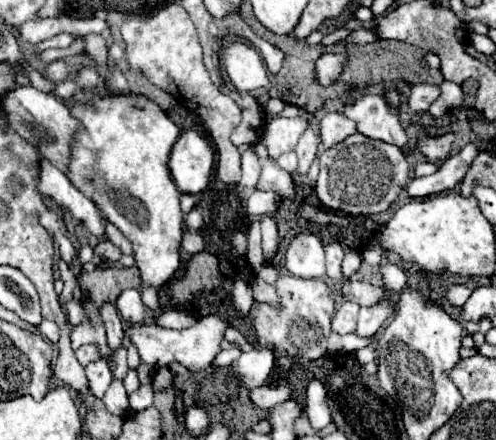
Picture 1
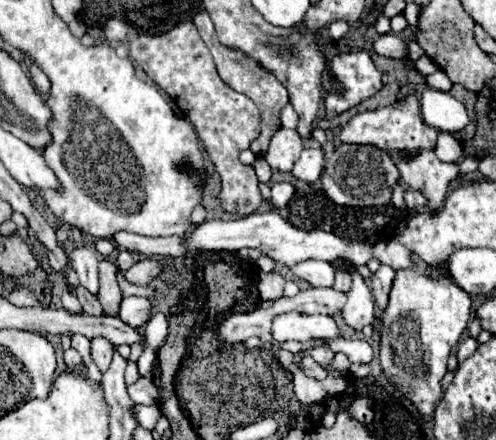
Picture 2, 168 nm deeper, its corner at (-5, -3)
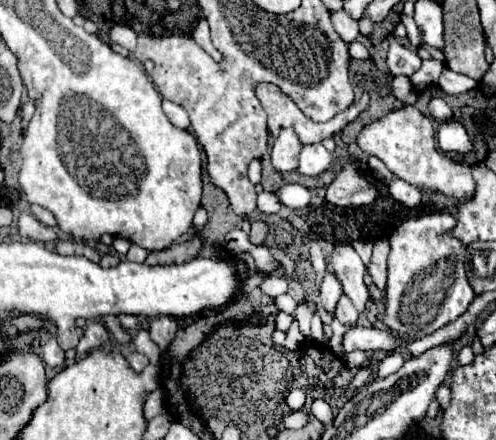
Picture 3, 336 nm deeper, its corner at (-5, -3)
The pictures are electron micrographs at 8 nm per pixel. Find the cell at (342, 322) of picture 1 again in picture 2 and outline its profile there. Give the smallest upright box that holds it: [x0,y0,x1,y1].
[341,268,375,332]

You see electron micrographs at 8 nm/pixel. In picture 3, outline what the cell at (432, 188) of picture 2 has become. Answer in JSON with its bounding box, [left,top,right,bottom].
[381,212,475,340]

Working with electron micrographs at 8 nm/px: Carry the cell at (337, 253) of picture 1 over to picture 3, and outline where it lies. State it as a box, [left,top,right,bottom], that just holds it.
[335,294,359,324]

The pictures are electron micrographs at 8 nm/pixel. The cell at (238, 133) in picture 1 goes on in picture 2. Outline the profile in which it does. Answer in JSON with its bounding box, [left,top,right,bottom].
[193,12,289,158]

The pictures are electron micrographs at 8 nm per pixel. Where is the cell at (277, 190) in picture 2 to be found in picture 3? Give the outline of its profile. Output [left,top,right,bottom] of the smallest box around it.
[275,183,311,208]

